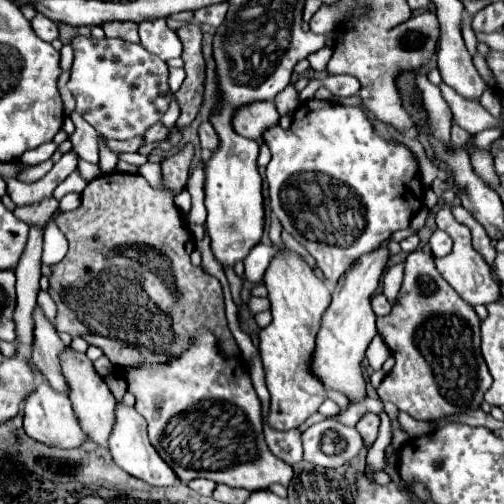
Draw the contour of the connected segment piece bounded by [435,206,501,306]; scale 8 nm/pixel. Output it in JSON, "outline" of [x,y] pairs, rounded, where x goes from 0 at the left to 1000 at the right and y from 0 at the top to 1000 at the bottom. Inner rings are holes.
{"outline":[[[879,409],[867,417],[863,425],[863,440],[867,440],[867,452],[883,456],[895,472],[899,472],[899,496],[891,508],[879,508],[879,512],[863,512],[863,528],[871,536],[871,544],[899,567],[899,575],[935,607],[946,607],[946,603],[974,603],[974,599],[986,599],[994,591],[990,583],[990,563],[978,556],[974,548],[974,536],[970,528],[962,524],[962,516],[954,516],[954,508],[938,496],[935,488],[935,468],[931,468],[931,452],[923,452],[919,444],[907,444],[907,437],[899,437],[899,425],[891,417],[891,409]]]}

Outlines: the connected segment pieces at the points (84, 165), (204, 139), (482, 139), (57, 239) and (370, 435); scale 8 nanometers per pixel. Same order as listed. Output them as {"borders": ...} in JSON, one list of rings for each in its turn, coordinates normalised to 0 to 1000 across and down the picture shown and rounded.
{"borders":[[[[153,317],[157,321],[157,337],[161,337],[161,349],[173,353],[173,357],[185,357],[196,349],[196,329],[192,325],[181,325],[181,321],[169,321],[169,317]]],[[[403,242],[395,250],[395,274],[399,274],[399,290],[407,298],[427,302],[435,294],[435,270],[431,270],[431,262],[423,258],[423,250],[415,242]]],[[[990,254],[968,256],[962,262],[952,262],[938,274],[938,286],[950,294],[972,300],[972,290],[980,278],[996,268],[996,260]]],[[[113,417],[97,438],[85,468],[83,522],[103,528],[119,520],[135,498],[135,478],[127,464],[115,454],[109,442],[109,431],[119,417]]],[[[744,821],[720,825],[720,833],[708,841],[708,853],[712,853],[716,869],[724,873],[724,881],[736,885],[740,873],[748,869],[748,857],[752,857],[752,825],[744,825]]]]}

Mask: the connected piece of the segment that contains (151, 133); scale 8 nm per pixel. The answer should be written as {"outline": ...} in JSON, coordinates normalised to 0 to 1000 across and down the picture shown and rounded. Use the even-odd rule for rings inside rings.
{"outline":[[[312,242],[312,246],[304,246],[304,254],[296,254],[296,258],[288,262],[288,270],[284,270],[284,286],[319,282],[319,278],[327,278],[331,270],[335,270],[335,258],[331,258],[319,242]]]}

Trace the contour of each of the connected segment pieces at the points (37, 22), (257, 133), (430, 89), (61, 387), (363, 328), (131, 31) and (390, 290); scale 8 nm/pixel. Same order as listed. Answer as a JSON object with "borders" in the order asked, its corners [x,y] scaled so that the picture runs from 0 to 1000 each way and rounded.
{"borders":[[[[69,28],[69,36],[62,40],[62,52],[69,60],[69,67],[89,79],[89,83],[105,83],[113,71],[117,71],[117,60],[113,60],[113,48],[105,40],[97,40],[93,32],[85,28]]],[[[502,202],[474,210],[462,222],[462,258],[486,274],[518,274],[522,258],[554,242],[554,222],[542,202]]],[[[823,147],[823,163],[835,179],[835,190],[839,190],[839,206],[843,206],[843,218],[851,222],[855,238],[863,242],[863,266],[867,274],[875,274],[879,282],[891,294],[899,292],[895,274],[891,274],[891,258],[895,258],[895,218],[887,210],[887,202],[879,198],[875,183],[867,171],[859,171],[847,151],[839,147]]],[[[77,607],[65,631],[69,631],[69,683],[62,718],[105,774],[137,782],[137,762],[121,738],[121,702],[129,698],[129,683],[121,679],[113,655],[105,651],[105,643],[97,643]]],[[[760,484],[756,492],[712,508],[696,532],[685,540],[681,556],[661,579],[661,599],[645,619],[637,639],[637,655],[629,667],[629,690],[621,702],[621,738],[637,750],[649,770],[677,774],[688,790],[716,798],[724,790],[724,754],[716,746],[716,714],[724,710],[724,694],[740,667],[744,651],[744,619],[736,611],[736,587],[752,567],[752,552],[768,528],[776,500]]],[[[208,44],[200,48],[204,63],[212,75],[252,75],[260,83],[276,83],[276,71],[272,71],[272,48],[264,44]]],[[[800,524],[776,528],[760,548],[760,583],[772,595],[772,603],[788,599],[788,579],[800,560]]]]}

